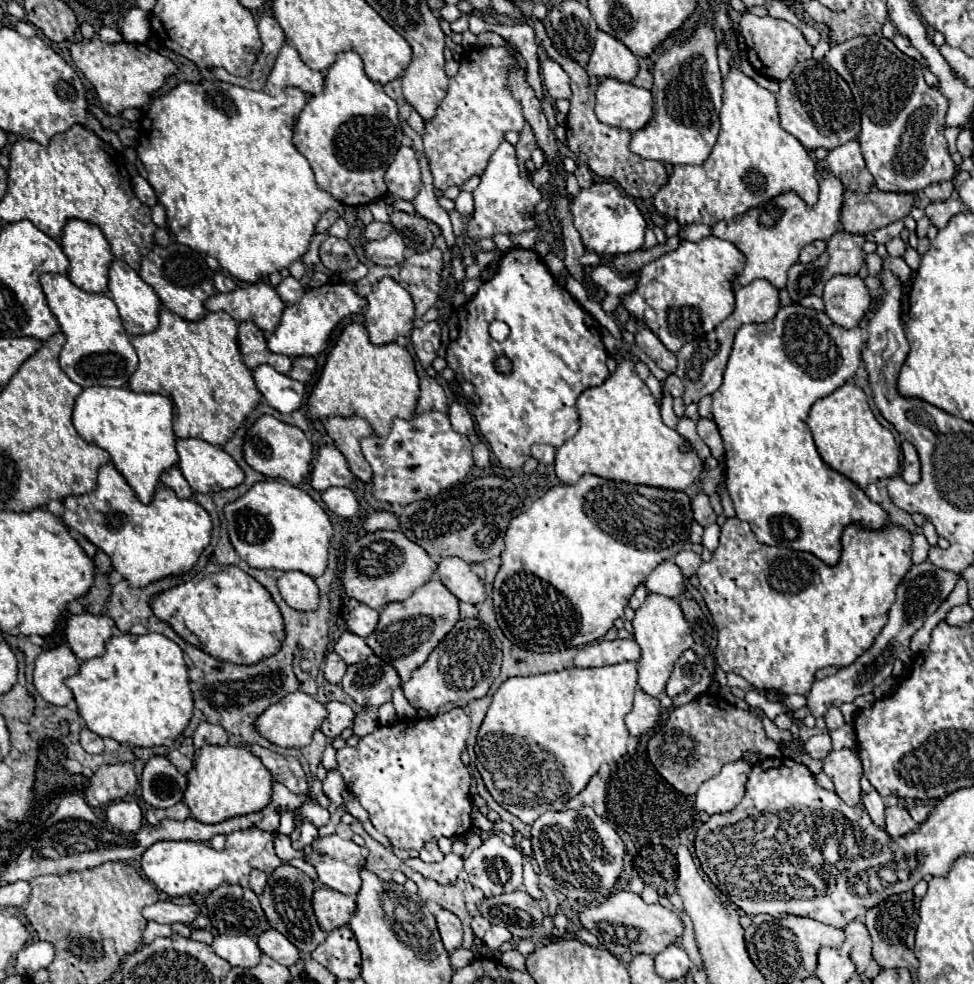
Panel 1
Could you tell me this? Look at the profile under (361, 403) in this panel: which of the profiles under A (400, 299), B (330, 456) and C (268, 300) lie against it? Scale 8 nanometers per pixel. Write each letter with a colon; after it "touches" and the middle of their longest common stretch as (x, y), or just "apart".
A: touches (370, 338)
B: apart
C: apart

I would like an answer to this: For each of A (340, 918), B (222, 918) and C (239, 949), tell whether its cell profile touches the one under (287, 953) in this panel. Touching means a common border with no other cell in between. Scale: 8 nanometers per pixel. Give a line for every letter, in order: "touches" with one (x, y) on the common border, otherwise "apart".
A: apart
B: touches (262, 933)
C: touches (258, 946)

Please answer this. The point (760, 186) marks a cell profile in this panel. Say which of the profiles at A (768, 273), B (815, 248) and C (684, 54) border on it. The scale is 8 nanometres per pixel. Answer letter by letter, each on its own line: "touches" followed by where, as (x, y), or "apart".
A: touches (786, 191)
B: apart
C: touches (717, 133)

